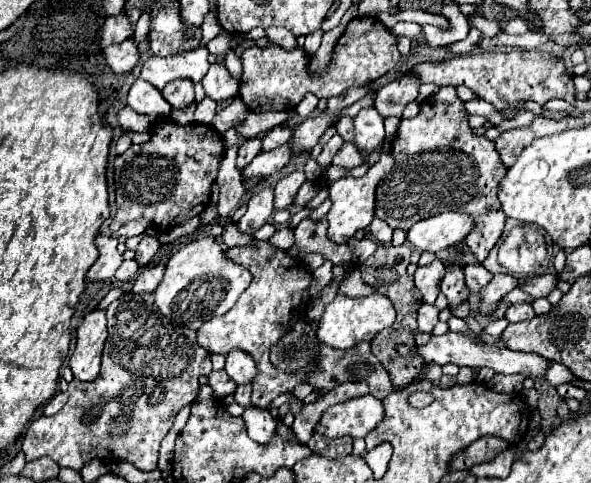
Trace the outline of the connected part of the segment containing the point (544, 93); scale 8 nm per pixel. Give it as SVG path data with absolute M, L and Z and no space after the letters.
M515 50L515 52L483 52L483 54L465 54L453 60L445 62L423 62L413 66L413 72L421 78L421 82L435 82L439 86L447 84L465 84L477 98L493 104L503 118L515 118L519 114L519 104L533 100L533 102L547 102L551 98L561 98L567 102L575 102L575 86L573 78L567 74L567 68L563 62L551 62L545 58L537 58L537 52L527 52L527 50Z

